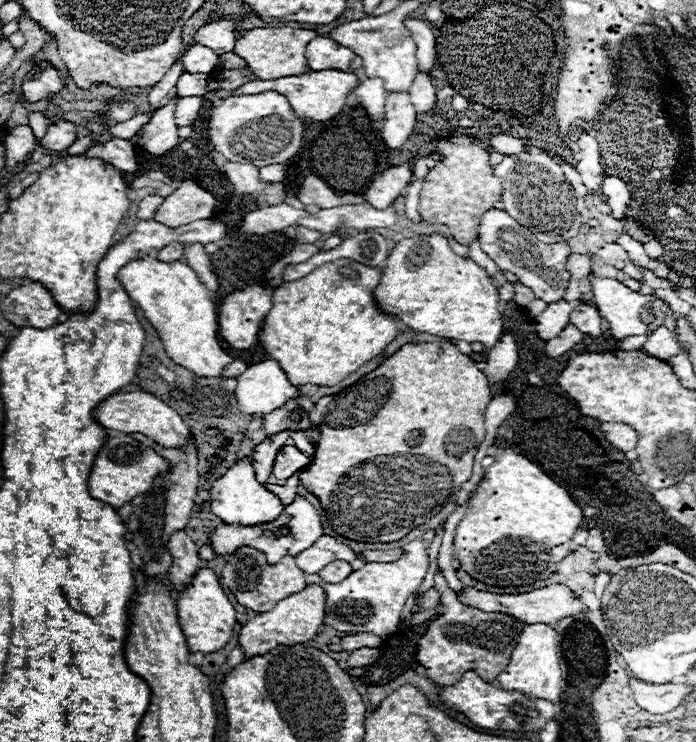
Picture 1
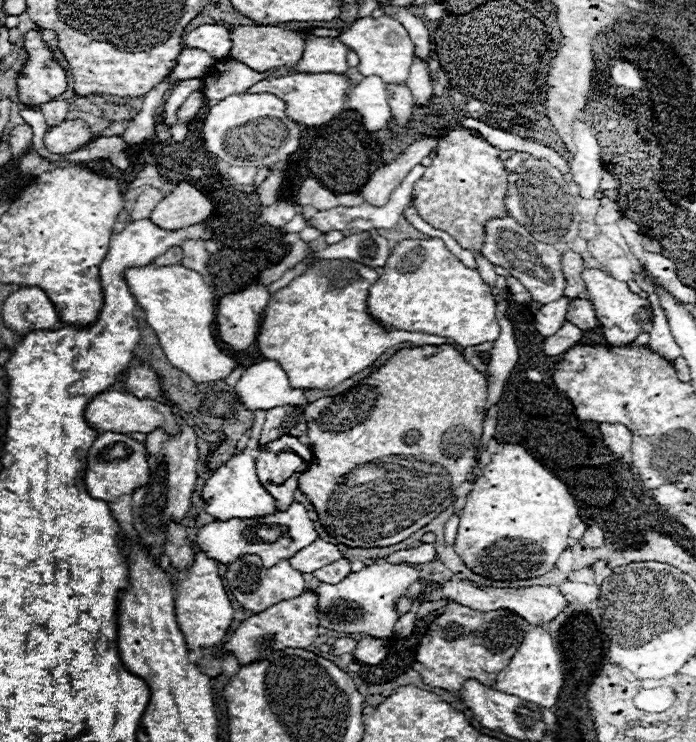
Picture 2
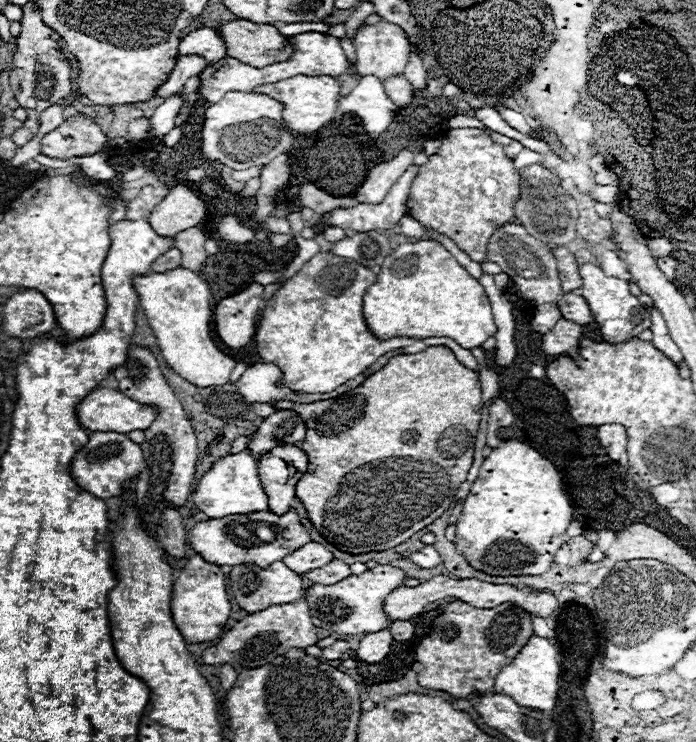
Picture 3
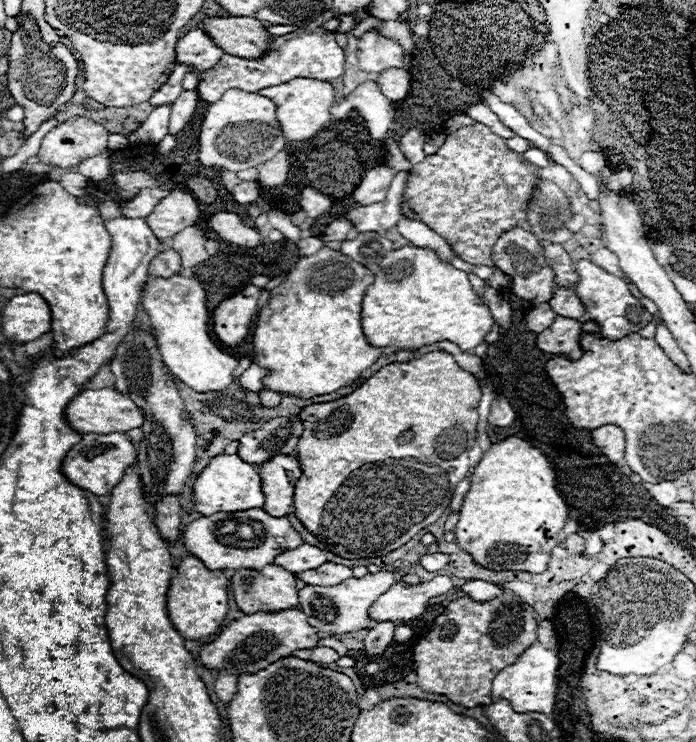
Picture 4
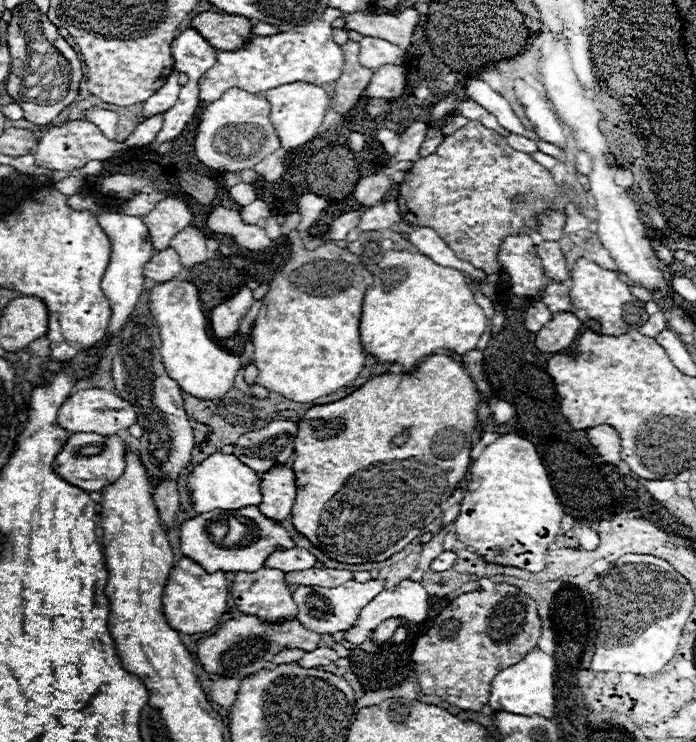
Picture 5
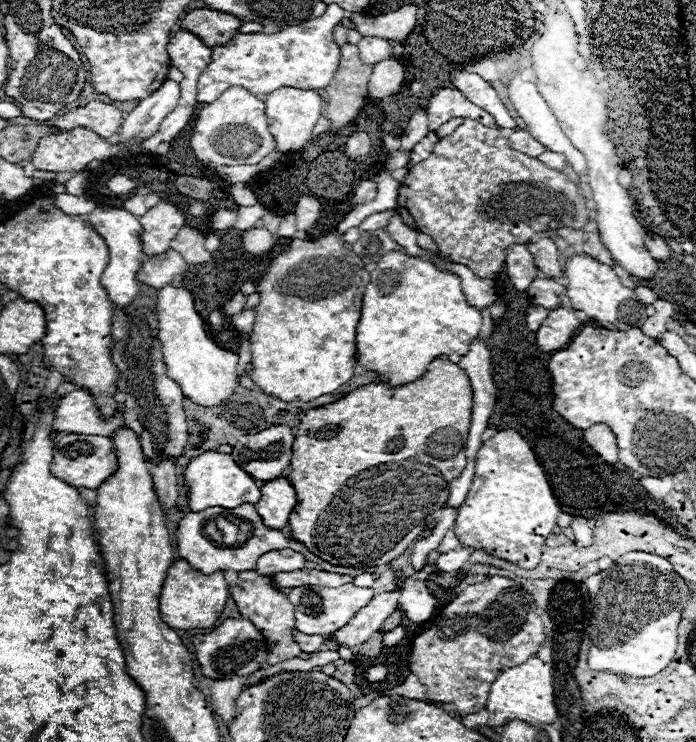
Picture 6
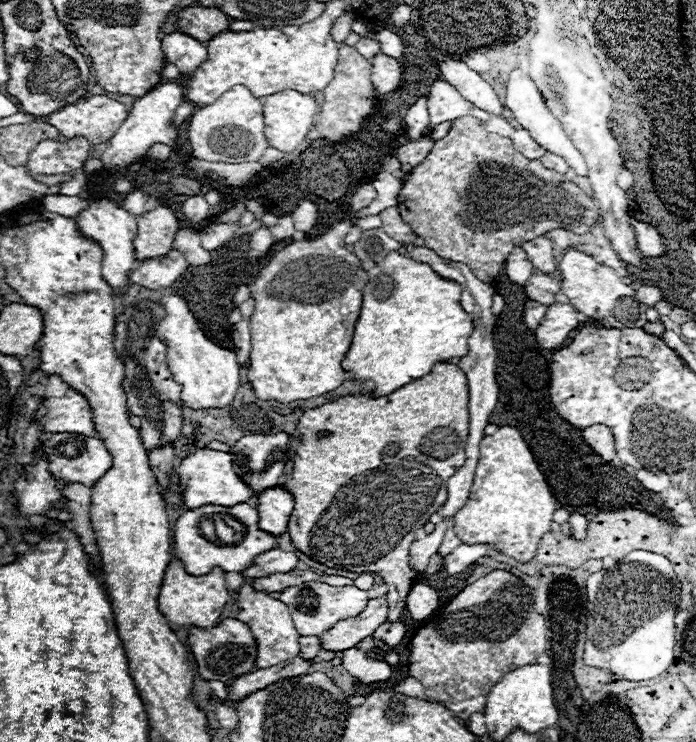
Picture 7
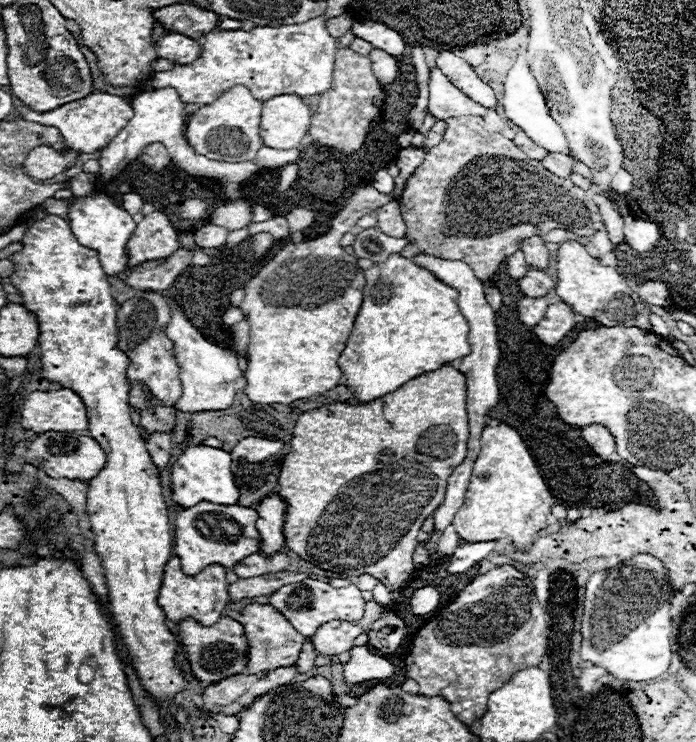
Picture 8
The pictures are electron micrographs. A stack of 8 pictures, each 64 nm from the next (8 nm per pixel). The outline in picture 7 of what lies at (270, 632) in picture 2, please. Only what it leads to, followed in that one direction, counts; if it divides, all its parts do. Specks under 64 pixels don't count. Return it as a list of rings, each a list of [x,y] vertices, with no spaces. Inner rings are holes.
[[[226,618],[212,630],[202,630],[202,628],[192,626],[188,634],[188,644],[190,644],[192,654],[196,656],[198,672],[204,680],[228,682],[256,668],[256,640],[254,640],[250,626],[240,620]],[[300,636],[300,654],[304,658],[314,658],[320,652],[320,638],[318,636]]]

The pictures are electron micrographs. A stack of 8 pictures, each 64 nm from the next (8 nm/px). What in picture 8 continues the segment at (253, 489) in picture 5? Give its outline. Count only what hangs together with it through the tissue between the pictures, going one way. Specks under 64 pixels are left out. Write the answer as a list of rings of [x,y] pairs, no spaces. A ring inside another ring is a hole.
[[[192,446],[188,448],[172,466],[172,490],[174,490],[174,500],[182,504],[184,508],[196,506],[198,502],[214,502],[222,506],[236,504],[240,498],[240,488],[236,488],[234,476],[230,472],[232,458],[228,452],[220,448],[210,448],[210,446]]]

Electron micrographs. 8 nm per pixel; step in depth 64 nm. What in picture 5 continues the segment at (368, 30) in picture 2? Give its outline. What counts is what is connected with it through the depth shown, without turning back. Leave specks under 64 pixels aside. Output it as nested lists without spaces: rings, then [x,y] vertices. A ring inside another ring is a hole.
[[[364,36],[360,40],[360,64],[364,68],[376,70],[384,64],[404,64],[404,50],[400,50],[398,46],[380,40],[380,38],[372,38],[372,36]]]

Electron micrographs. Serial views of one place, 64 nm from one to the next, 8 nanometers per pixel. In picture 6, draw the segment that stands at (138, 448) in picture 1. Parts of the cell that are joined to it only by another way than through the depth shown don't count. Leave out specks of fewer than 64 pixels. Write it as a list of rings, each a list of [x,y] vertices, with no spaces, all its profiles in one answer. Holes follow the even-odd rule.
[[[62,434],[54,448],[52,474],[76,488],[96,490],[104,480],[108,480],[118,470],[118,456],[112,438],[106,436],[86,436],[86,434]]]

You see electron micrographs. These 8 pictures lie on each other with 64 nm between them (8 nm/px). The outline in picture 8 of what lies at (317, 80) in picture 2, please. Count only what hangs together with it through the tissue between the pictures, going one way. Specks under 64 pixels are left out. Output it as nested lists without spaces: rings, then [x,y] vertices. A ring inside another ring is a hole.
[[[280,94],[274,96],[272,100],[266,100],[260,120],[260,136],[264,138],[264,146],[278,150],[290,150],[298,146],[310,128],[310,120],[312,120],[310,106],[296,94]]]

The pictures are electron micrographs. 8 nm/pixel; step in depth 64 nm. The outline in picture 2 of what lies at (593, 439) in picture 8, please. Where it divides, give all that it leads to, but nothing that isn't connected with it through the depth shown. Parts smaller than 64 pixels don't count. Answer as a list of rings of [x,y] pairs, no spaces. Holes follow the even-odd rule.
[[[600,424],[600,434],[604,444],[616,454],[624,456],[632,446],[632,432],[624,424]]]

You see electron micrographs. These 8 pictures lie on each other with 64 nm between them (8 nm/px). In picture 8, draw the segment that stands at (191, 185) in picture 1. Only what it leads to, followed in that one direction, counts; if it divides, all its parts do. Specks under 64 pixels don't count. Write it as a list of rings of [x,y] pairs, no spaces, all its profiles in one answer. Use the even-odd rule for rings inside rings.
[[[162,210],[144,216],[132,238],[128,240],[130,266],[138,266],[146,260],[160,260],[180,248],[178,234]]]

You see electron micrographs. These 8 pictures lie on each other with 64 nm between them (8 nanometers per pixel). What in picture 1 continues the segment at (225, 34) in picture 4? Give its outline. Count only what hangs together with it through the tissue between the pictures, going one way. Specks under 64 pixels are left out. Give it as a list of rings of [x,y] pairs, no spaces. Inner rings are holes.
[[[254,28],[240,32],[236,38],[234,54],[242,56],[252,68],[258,80],[274,80],[284,76],[300,76],[310,72],[306,60],[306,46],[316,38],[314,30],[294,30],[294,28]]]

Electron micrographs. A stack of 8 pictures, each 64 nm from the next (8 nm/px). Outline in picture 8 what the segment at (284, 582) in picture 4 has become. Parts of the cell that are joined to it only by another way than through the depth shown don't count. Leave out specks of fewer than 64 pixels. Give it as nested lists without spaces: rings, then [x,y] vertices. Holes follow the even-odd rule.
[[[244,604],[242,612],[236,616],[236,620],[244,626],[244,632],[248,636],[248,674],[256,674],[256,672],[264,672],[264,670],[272,670],[278,666],[292,666],[298,656],[300,656],[300,648],[304,644],[304,636],[300,636],[292,624],[280,616],[280,612],[276,612],[270,604]],[[296,642],[298,642],[298,650],[296,650]]]

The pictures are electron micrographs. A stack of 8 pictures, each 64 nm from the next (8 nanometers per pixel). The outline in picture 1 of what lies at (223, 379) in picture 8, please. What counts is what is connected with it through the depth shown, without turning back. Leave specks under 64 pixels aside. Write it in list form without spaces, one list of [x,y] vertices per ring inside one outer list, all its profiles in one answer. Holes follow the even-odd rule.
[[[142,256],[122,266],[116,278],[120,280],[128,296],[142,308],[148,322],[158,330],[166,354],[176,364],[190,368],[192,372],[196,372],[196,376],[210,378],[220,376],[222,368],[234,360],[220,348],[218,342],[216,304],[188,264],[180,260],[160,262],[154,256]]]

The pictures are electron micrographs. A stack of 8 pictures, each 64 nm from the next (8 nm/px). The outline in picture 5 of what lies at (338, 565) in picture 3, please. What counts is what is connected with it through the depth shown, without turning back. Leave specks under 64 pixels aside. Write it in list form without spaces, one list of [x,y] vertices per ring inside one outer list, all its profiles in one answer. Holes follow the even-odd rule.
[[[310,568],[304,572],[290,572],[286,574],[288,584],[298,586],[340,586],[348,580],[352,580],[350,570],[334,570],[334,568]]]

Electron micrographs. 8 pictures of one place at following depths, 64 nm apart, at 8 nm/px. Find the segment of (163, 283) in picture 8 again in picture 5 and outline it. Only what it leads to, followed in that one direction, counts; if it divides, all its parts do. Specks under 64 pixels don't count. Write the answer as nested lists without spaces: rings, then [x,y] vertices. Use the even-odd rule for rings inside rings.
[[[172,248],[156,252],[144,268],[144,276],[152,282],[168,282],[178,274],[178,254]]]

